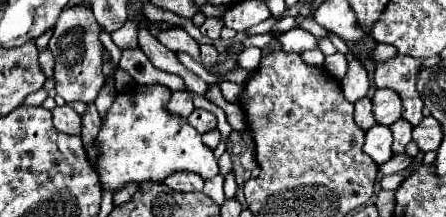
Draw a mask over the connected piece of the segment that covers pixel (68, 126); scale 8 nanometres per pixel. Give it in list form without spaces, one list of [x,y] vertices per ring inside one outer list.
[[[56,106],[52,110],[54,114],[54,128],[64,134],[80,134],[82,132],[82,120],[76,110],[70,106]]]

